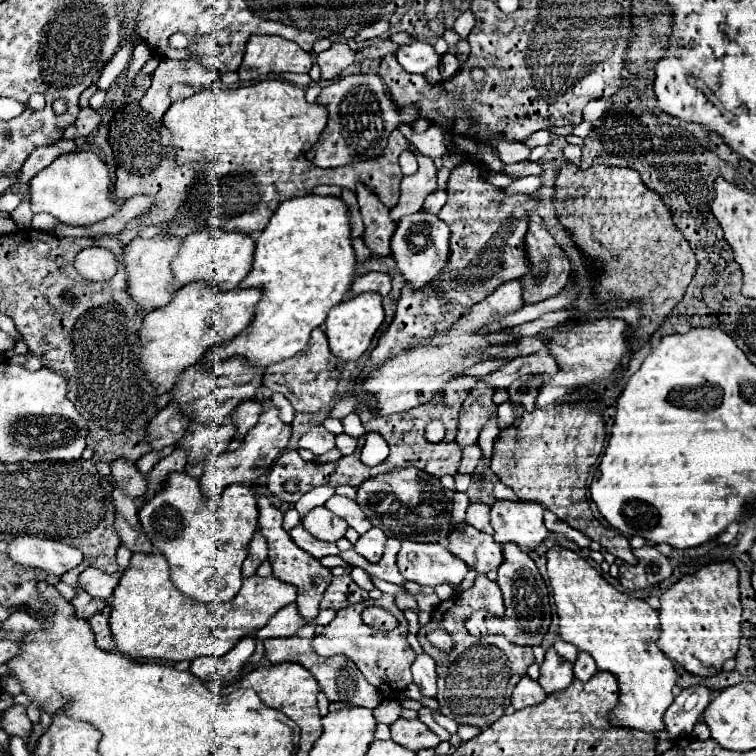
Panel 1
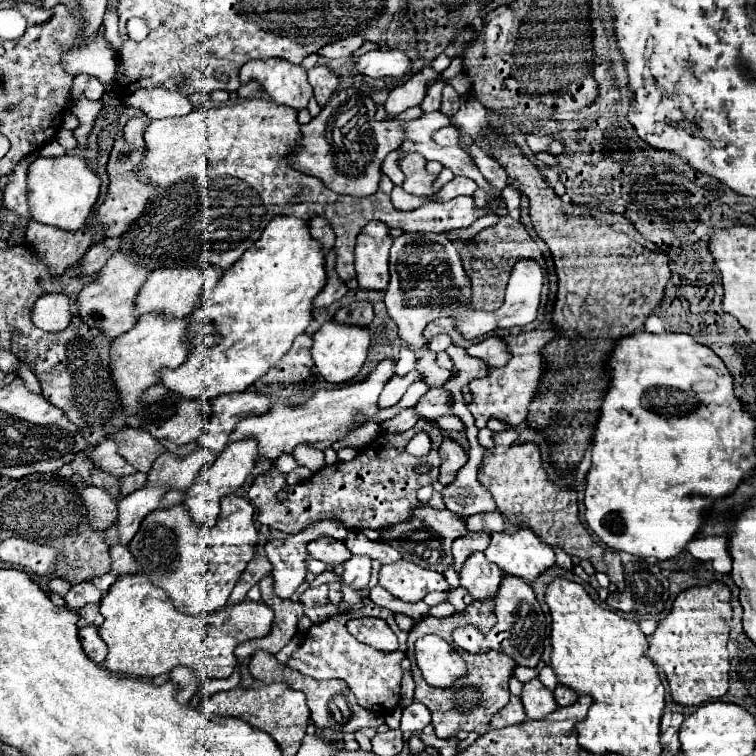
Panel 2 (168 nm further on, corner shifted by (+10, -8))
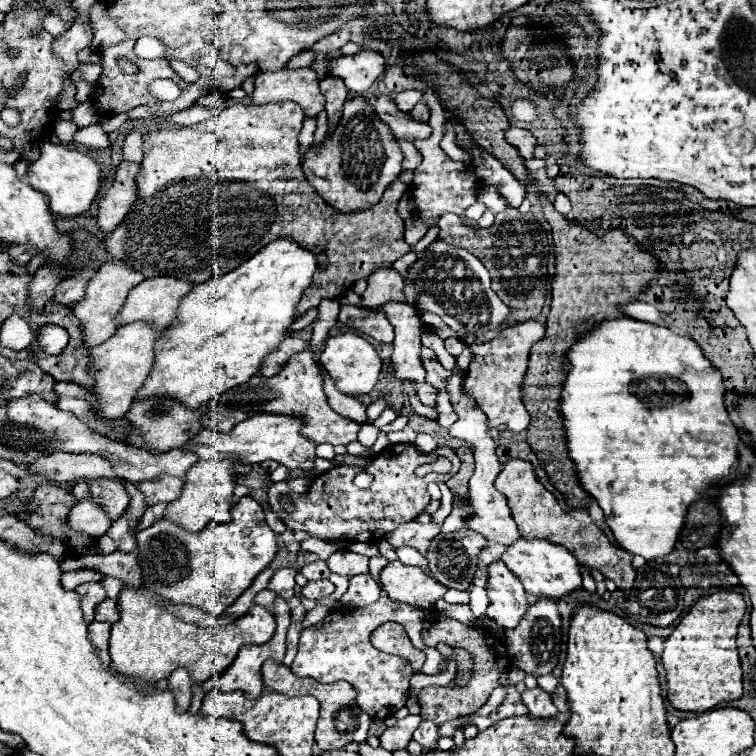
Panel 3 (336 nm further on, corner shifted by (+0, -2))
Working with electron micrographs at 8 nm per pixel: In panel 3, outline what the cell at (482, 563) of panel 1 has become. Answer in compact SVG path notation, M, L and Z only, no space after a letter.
M496 560L488 566L486 592L490 598L486 616L504 628L518 626L520 616L524 616L524 610L528 608L526 592L520 586L520 580L508 570L502 560Z

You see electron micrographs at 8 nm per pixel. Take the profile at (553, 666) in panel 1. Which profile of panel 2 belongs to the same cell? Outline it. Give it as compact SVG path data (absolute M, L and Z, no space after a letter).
M538 678L524 684L520 700L522 700L524 712L530 720L542 720L544 716L548 716L550 712L554 712L558 708L552 692L548 688L544 688Z

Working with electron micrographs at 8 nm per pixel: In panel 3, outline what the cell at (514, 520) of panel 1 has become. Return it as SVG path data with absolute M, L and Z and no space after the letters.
M518 538L512 546L506 548L506 552L502 554L502 560L520 578L520 582L524 584L524 590L532 596L532 600L540 596L562 598L564 594L582 586L582 576L580 576L576 558L564 546L552 544L548 540Z

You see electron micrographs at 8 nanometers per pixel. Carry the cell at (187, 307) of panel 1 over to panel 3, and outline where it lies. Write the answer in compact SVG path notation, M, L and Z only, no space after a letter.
M132 322L126 326L120 326L120 330L116 332L116 336L112 336L108 342L104 342L102 346L92 348L92 366L96 366L96 398L100 404L100 412L104 418L124 418L126 412L130 410L138 390L144 386L150 368L154 364L154 344L156 340L162 338L162 330L152 328L148 322Z

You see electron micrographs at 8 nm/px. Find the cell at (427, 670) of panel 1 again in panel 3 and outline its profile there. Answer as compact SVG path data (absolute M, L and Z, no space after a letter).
M424 718L424 720L422 720L422 724L418 726L416 734L414 734L414 740L424 748L424 752L428 752L430 748L436 748L436 740L438 740L438 726L436 726L432 720Z

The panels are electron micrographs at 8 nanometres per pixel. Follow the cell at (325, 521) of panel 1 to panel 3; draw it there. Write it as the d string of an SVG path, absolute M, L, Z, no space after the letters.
M336 550L326 562L328 562L328 568L332 572L342 574L342 576L368 572L368 558L360 556L360 554L354 554L350 550Z

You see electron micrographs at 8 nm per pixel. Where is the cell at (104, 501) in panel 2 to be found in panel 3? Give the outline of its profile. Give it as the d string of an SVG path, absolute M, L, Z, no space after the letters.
M88 496L72 508L72 514L68 514L68 524L92 538L100 538L112 526L112 520L106 510Z

